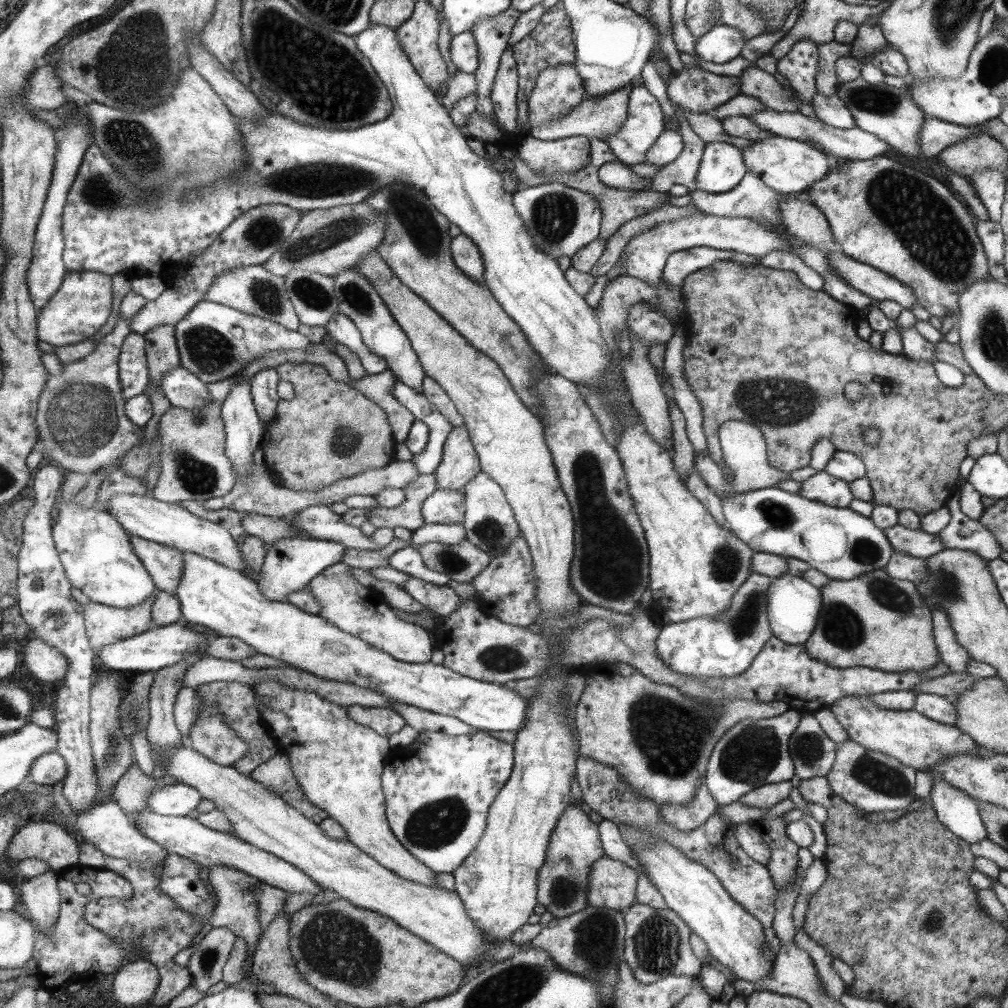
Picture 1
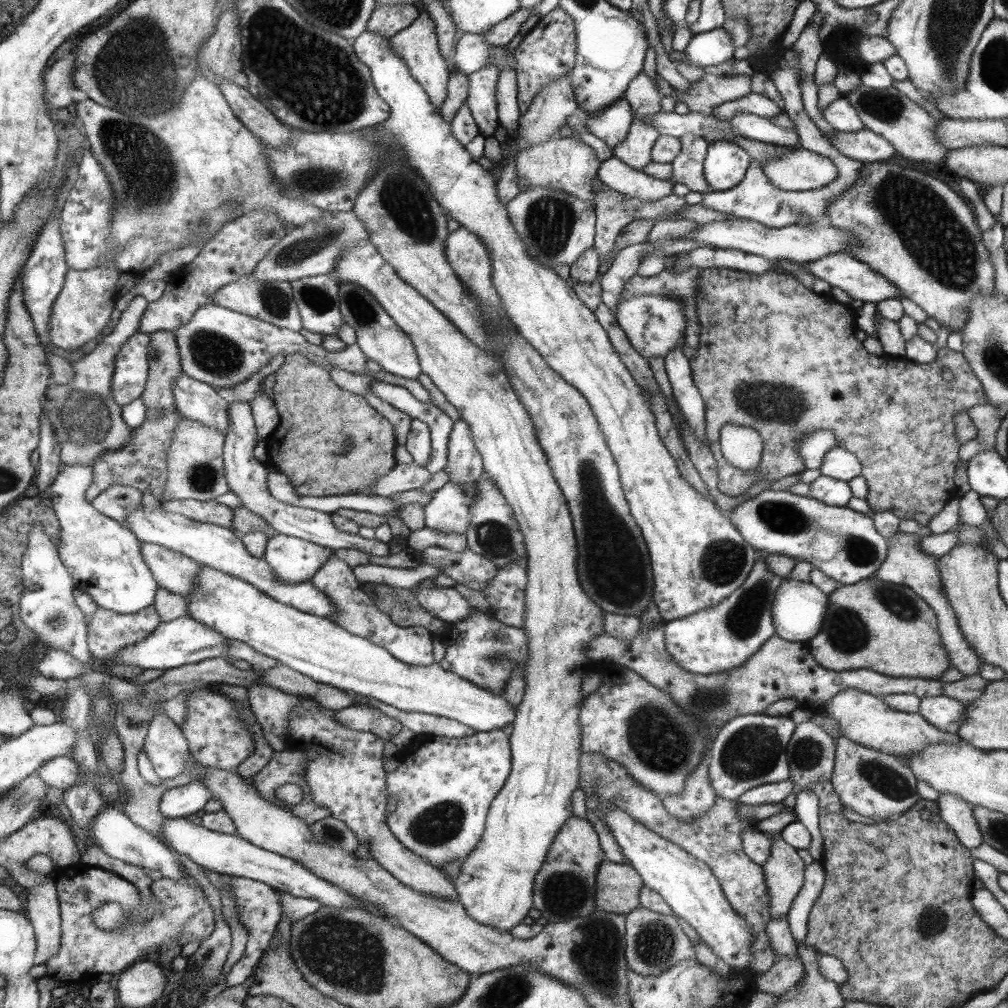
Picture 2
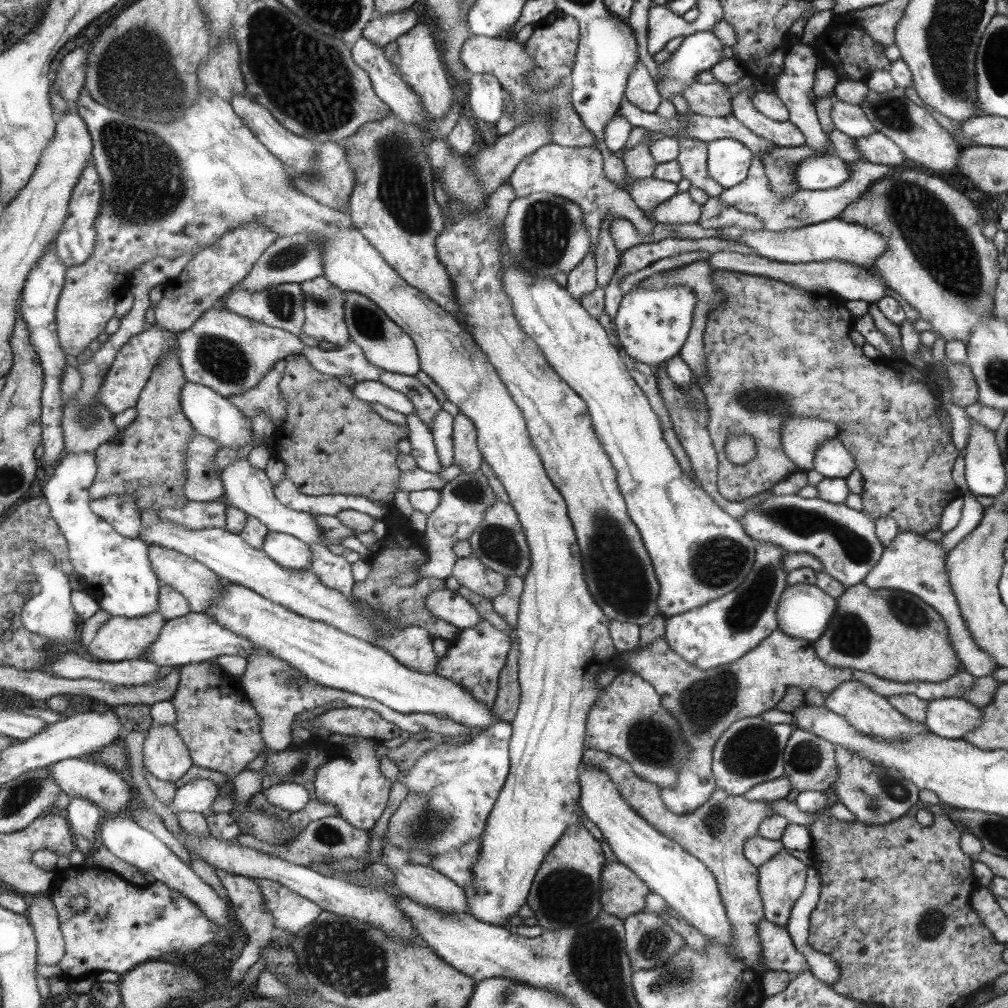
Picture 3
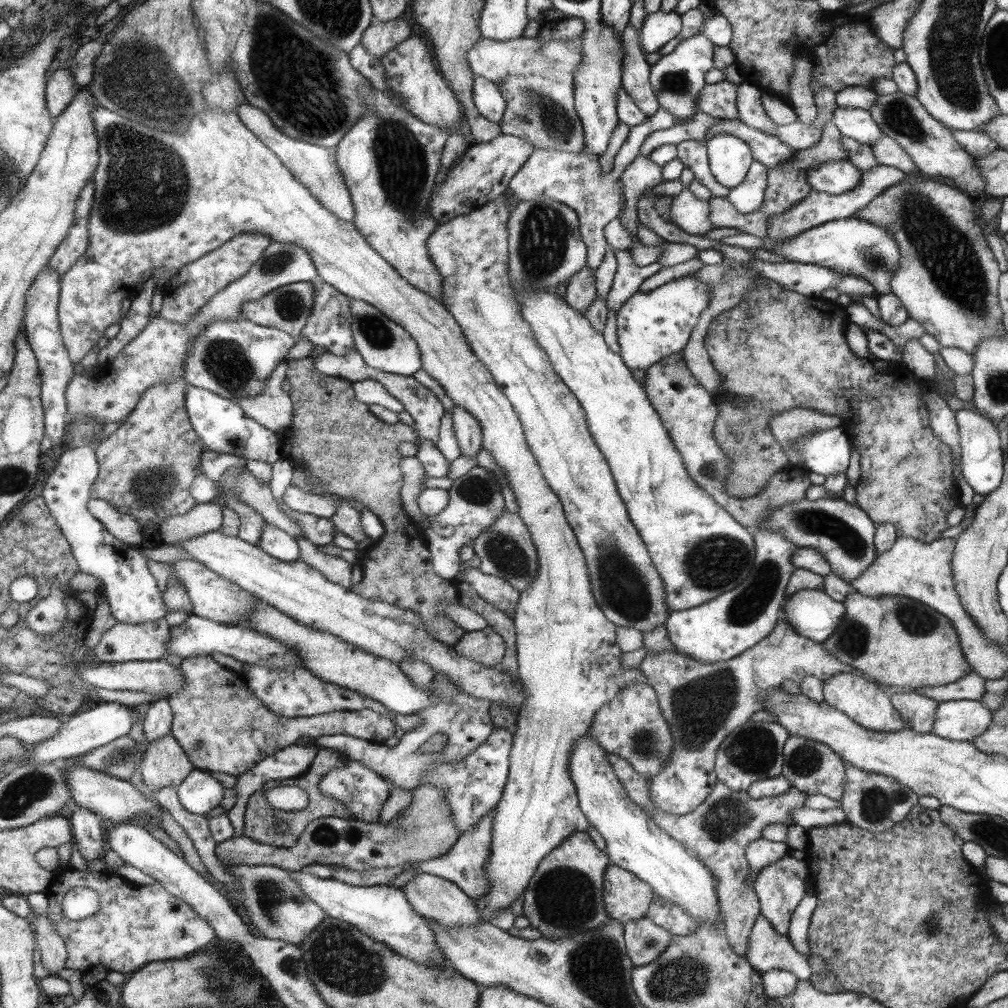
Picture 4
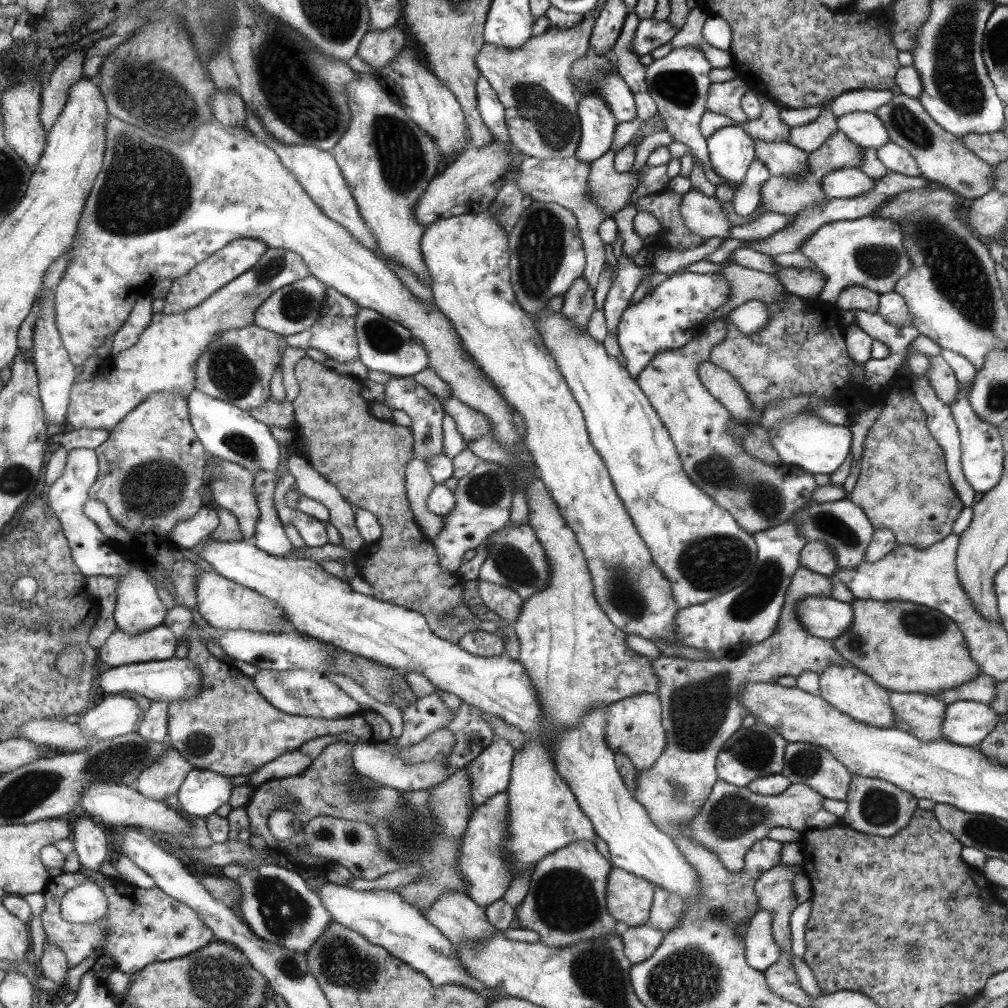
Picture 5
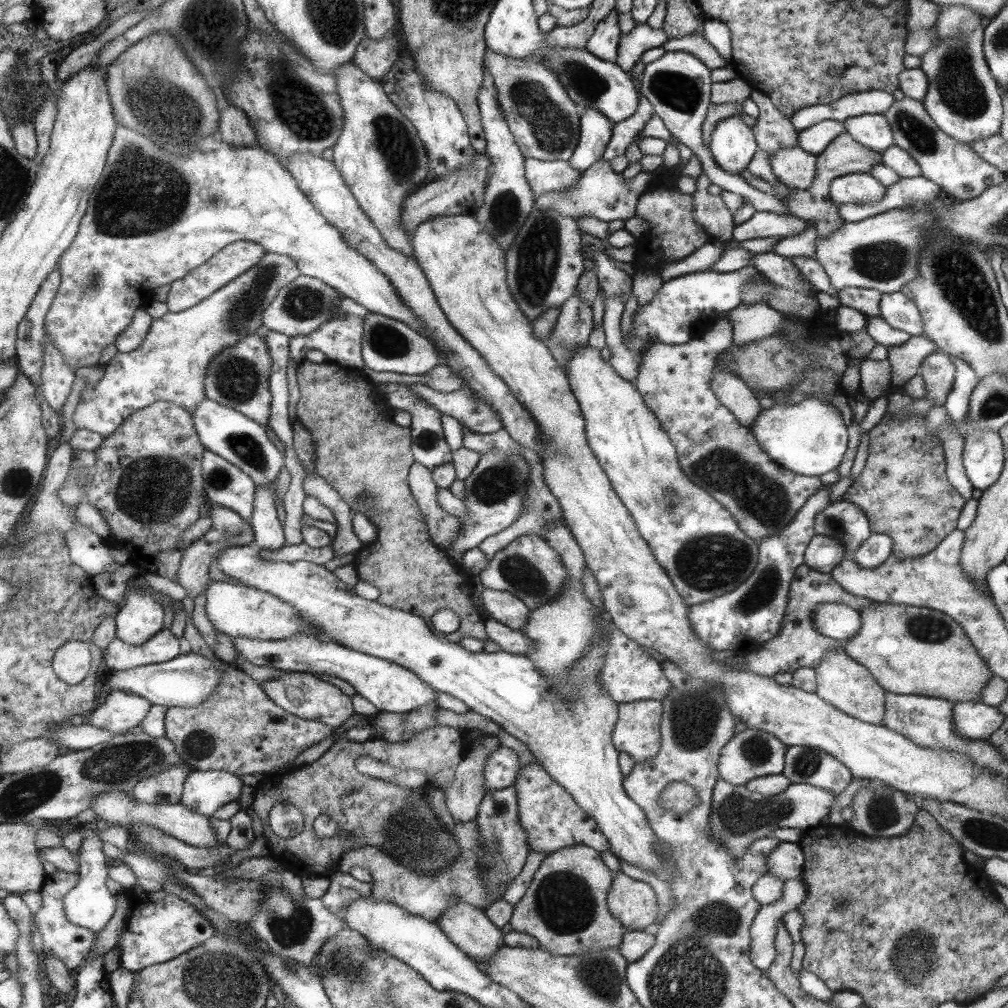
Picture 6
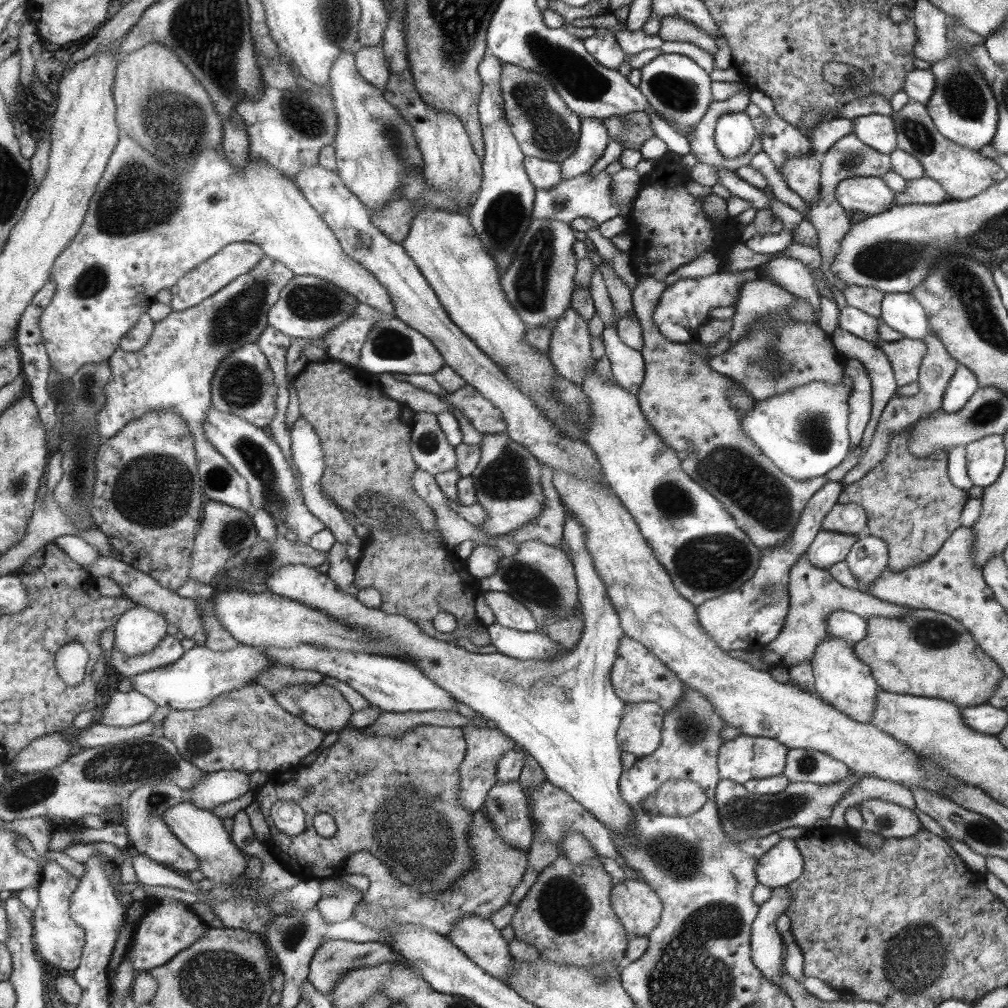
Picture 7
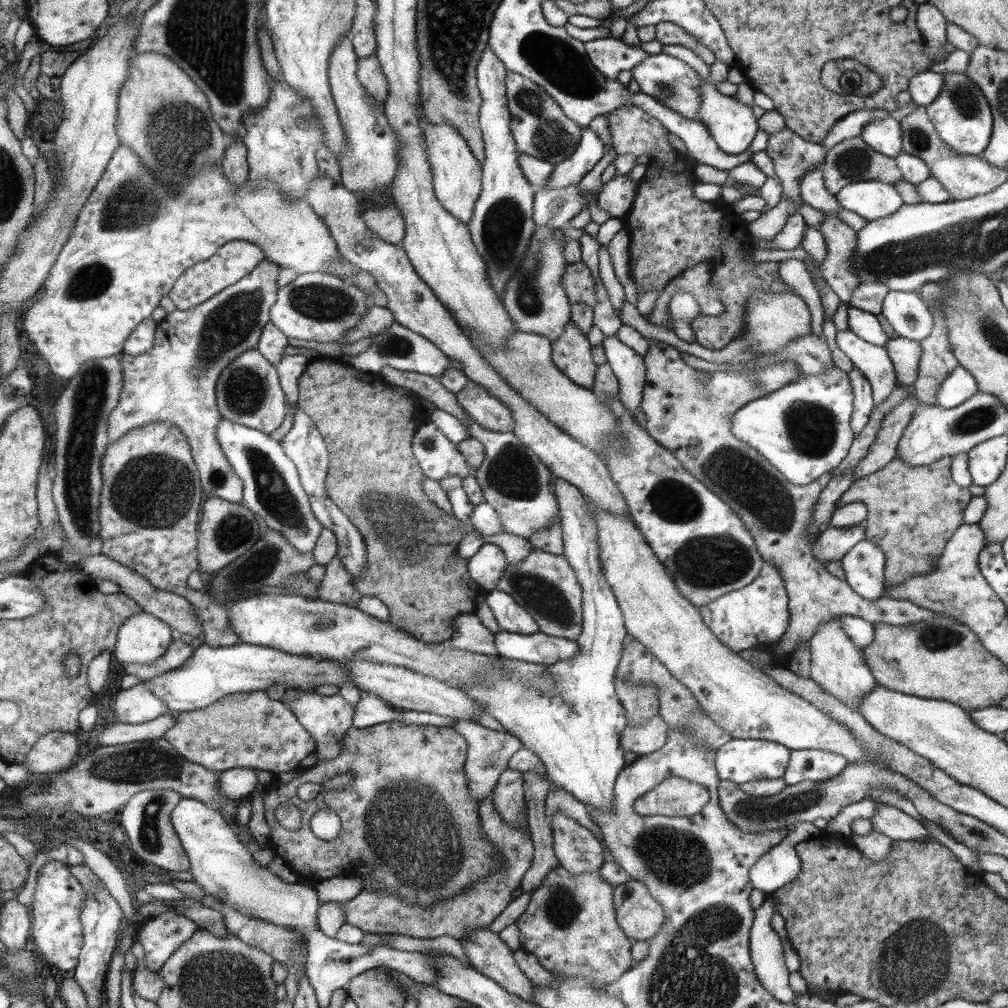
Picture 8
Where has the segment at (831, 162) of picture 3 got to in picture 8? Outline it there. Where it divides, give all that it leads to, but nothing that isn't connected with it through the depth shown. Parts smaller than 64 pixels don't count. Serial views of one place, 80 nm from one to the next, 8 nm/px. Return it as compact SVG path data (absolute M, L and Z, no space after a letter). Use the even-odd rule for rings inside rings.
M877 180L846 184L834 196L843 208L857 213L866 222L891 216L904 204L895 187Z

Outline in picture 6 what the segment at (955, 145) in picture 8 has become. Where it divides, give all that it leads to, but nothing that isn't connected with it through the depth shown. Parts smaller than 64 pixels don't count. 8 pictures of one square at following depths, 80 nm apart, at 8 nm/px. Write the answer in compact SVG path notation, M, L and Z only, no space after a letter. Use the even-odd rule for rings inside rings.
M958 4L940 6L940 15L934 31L938 40L923 56L919 56L920 69L928 78L928 92L926 92L925 99L922 101L924 109L932 117L936 127L941 129L941 132L961 143L969 145L974 140L989 138L994 134L998 135L1000 122L1003 118L1003 102L1001 102L999 96L1000 87L992 77L988 63L984 59L984 27L980 18L978 18L978 13Z

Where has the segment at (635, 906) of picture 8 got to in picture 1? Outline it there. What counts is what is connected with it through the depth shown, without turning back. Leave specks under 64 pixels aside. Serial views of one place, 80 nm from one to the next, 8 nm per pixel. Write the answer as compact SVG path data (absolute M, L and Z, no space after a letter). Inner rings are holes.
M607 856L598 859L588 876L588 906L624 912L636 903L637 873Z

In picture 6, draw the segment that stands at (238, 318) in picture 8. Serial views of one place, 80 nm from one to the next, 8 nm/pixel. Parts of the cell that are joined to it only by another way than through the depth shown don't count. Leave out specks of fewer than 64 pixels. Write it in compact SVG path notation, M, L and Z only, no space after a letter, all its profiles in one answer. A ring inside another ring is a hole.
M265 252L255 266L236 276L232 282L218 289L207 299L201 300L187 311L167 312L161 319L152 320L151 328L145 335L141 347L133 352L118 352L106 365L105 377L93 388L85 386L74 411L74 419L79 429L97 432L104 440L116 434L118 428L134 413L158 400L172 402L185 409L192 416L196 406L206 398L204 391L205 371L210 360L221 353L221 349L239 343L243 337L259 333L262 330L262 312L271 304L278 291L300 275L299 268L288 257L274 252ZM205 450L201 460L203 487L206 498L227 507L251 523L256 486L236 465Z

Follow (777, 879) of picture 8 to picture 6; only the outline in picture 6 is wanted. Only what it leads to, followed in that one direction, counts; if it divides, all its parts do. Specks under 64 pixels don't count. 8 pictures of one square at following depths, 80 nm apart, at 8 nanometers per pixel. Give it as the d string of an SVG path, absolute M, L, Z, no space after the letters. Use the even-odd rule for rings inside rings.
M780 842L765 860L766 872L774 878L793 880L802 873L804 857L795 842Z

